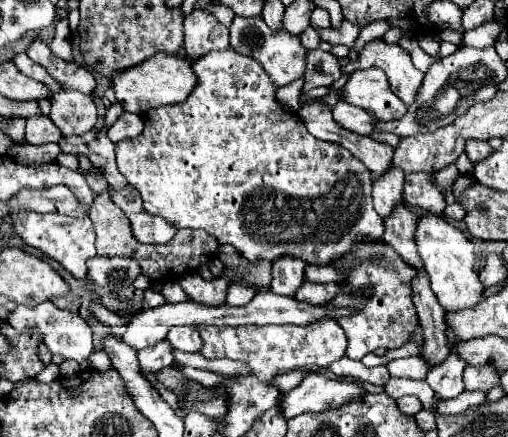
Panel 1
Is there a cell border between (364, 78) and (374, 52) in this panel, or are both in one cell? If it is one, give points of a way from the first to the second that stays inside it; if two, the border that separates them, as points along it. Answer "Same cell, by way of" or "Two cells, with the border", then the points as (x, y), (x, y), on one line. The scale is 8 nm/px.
Two cells, with the border (349, 74), (354, 70), (380, 67), (382, 72), (387, 74), (390, 90), (408, 106)

